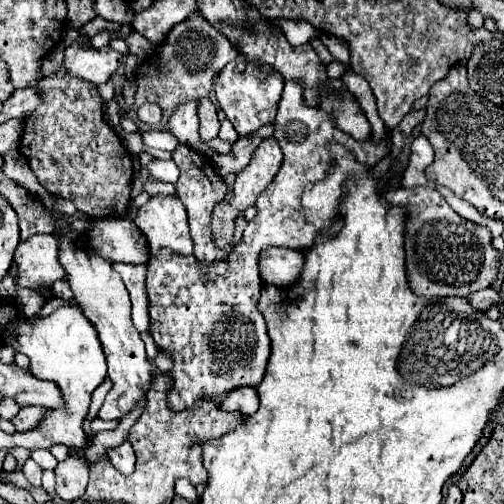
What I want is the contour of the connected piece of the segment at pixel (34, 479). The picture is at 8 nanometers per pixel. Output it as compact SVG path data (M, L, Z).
M28 459L28 461L24 463L22 473L24 473L26 481L28 481L32 487L40 487L40 483L42 483L42 469L40 469L32 459Z

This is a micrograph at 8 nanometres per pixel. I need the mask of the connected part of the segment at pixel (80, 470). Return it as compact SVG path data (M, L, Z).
M70 455L56 467L56 495L66 503L72 503L74 499L82 497L88 485L88 475L88 461L78 455Z

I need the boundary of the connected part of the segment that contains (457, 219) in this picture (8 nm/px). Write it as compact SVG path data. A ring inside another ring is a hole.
M434 187L392 189L384 195L384 199L408 209L406 271L414 293L422 297L468 297L496 281L502 253L492 247L492 233L482 225L462 219Z

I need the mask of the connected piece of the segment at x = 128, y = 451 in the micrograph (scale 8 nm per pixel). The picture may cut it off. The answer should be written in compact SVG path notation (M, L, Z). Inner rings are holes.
M128 441L122 443L122 445L116 447L116 449L110 449L110 451L108 451L108 459L110 459L110 463L112 463L120 473L124 473L124 475L134 473L136 453L134 453L134 449L132 449L132 445L130 445Z

